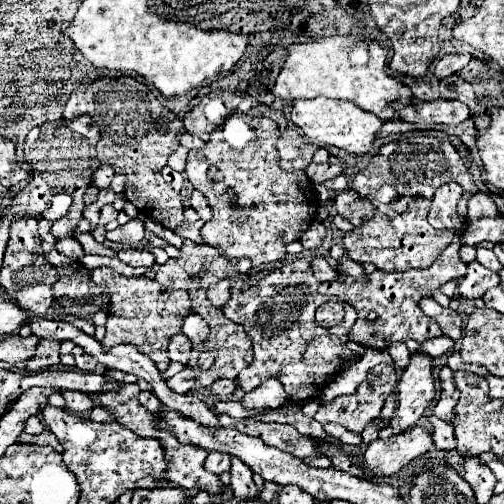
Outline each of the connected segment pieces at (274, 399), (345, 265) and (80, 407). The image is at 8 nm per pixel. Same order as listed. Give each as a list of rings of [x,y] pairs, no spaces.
[[[276,378],[264,380],[258,388],[244,394],[242,398],[242,406],[246,410],[274,410],[280,408],[284,402],[286,402],[284,388]]]
[[[346,260],[346,262],[342,262],[342,264],[338,266],[338,272],[340,272],[340,274],[350,274],[350,276],[362,276],[362,274],[364,274],[364,268],[362,268],[362,264],[358,264],[358,262]]]
[[[62,392],[62,396],[66,400],[66,410],[76,412],[76,414],[84,414],[94,406],[90,396],[82,394],[82,392]]]

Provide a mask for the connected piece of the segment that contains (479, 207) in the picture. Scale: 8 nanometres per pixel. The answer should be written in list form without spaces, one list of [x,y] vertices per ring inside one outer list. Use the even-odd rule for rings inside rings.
[[[474,194],[468,200],[468,220],[480,220],[480,218],[498,216],[498,208],[492,202],[492,198],[488,194]]]

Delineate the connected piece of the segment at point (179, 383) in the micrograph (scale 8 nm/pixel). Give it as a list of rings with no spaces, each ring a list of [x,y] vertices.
[[[186,366],[182,372],[178,372],[176,376],[172,376],[168,380],[168,386],[174,392],[178,392],[178,394],[188,394],[192,390],[192,386],[194,386],[194,372],[192,372],[192,368]]]

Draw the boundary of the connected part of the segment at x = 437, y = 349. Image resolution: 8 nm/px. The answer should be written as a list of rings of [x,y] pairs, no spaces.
[[[440,336],[440,338],[434,338],[434,346],[432,346],[432,356],[442,356],[444,352],[448,352],[450,348],[454,346],[454,342],[446,336]]]

